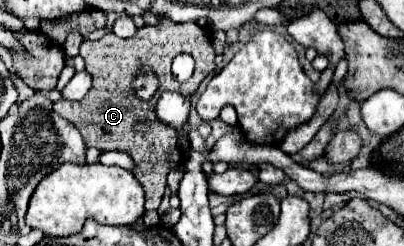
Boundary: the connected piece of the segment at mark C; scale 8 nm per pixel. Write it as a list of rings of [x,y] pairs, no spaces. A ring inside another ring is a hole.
[[[157,16],[157,20],[159,24],[143,26],[131,38],[119,38],[115,34],[107,34],[97,42],[83,40],[79,54],[85,58],[85,68],[93,76],[93,88],[77,104],[55,104],[53,106],[55,112],[59,112],[63,118],[67,118],[79,128],[87,146],[95,146],[101,150],[123,150],[135,160],[137,164],[135,176],[145,190],[147,210],[159,208],[163,190],[167,186],[169,170],[173,170],[175,166],[183,162],[183,152],[177,148],[175,130],[161,124],[155,118],[155,100],[159,99],[163,90],[175,90],[183,96],[191,96],[195,94],[195,90],[209,72],[218,69],[213,62],[215,50],[209,44],[211,32],[207,28],[199,26],[197,22],[177,24],[167,16]],[[183,53],[192,55],[195,60],[195,69],[191,80],[187,80],[185,84],[179,84],[177,80],[173,80],[171,62],[177,54]],[[141,66],[151,68],[155,72],[155,78],[159,80],[159,88],[153,100],[147,100],[147,102],[141,100],[135,94],[135,88],[131,86]]]

